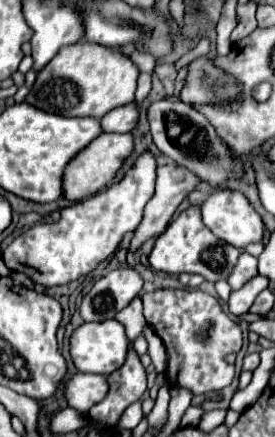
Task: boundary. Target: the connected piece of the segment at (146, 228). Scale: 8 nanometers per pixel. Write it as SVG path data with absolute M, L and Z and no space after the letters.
M161 165L157 169L157 189L145 207L143 221L133 233L133 239L129 243L131 253L141 249L147 239L159 237L167 229L175 209L197 183L199 179L193 177L193 173L185 171L181 165Z

